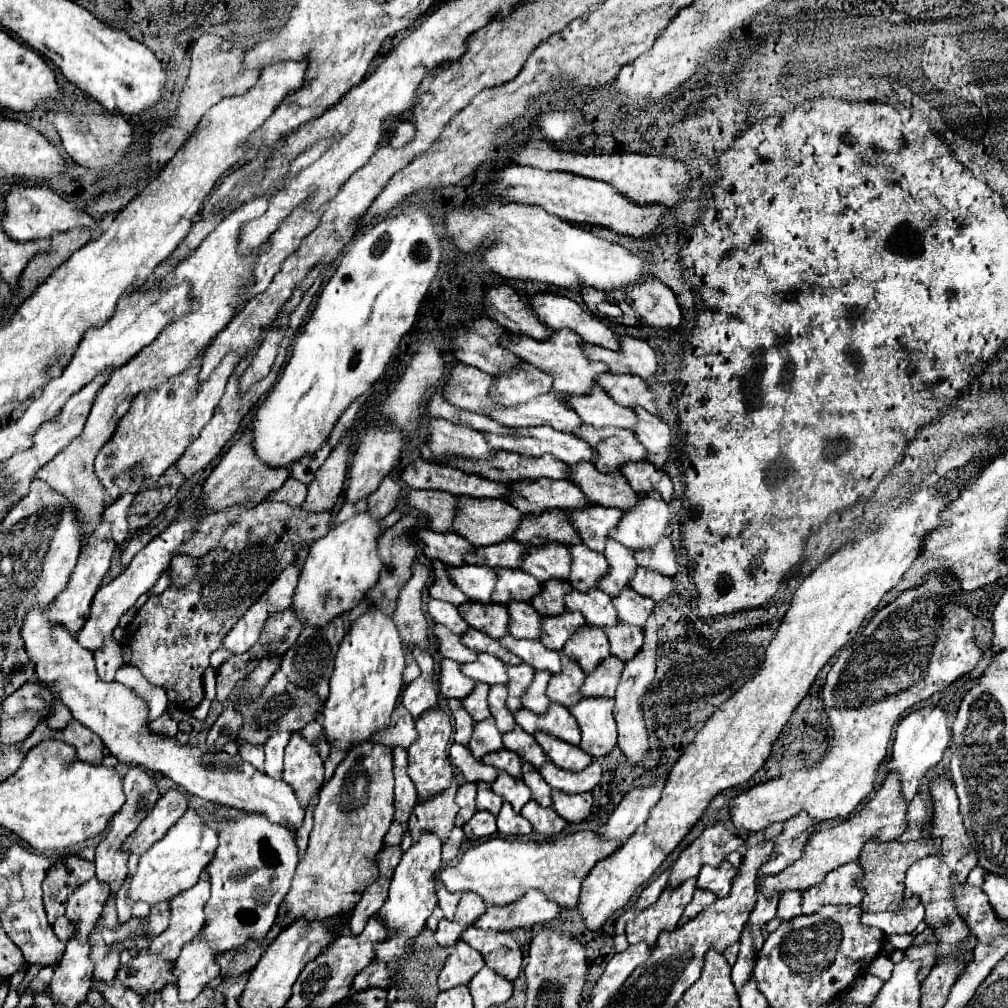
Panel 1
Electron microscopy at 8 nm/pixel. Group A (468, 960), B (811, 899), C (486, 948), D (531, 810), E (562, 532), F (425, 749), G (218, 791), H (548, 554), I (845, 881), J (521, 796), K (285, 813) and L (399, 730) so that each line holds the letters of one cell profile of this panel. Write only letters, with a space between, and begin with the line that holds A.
A
B I
C
D
E
F
G K
H
J
L

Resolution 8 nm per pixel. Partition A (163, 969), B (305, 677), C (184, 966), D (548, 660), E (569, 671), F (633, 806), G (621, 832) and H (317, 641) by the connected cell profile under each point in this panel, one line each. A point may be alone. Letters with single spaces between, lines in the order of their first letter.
A
B H
C
D
E
F G

